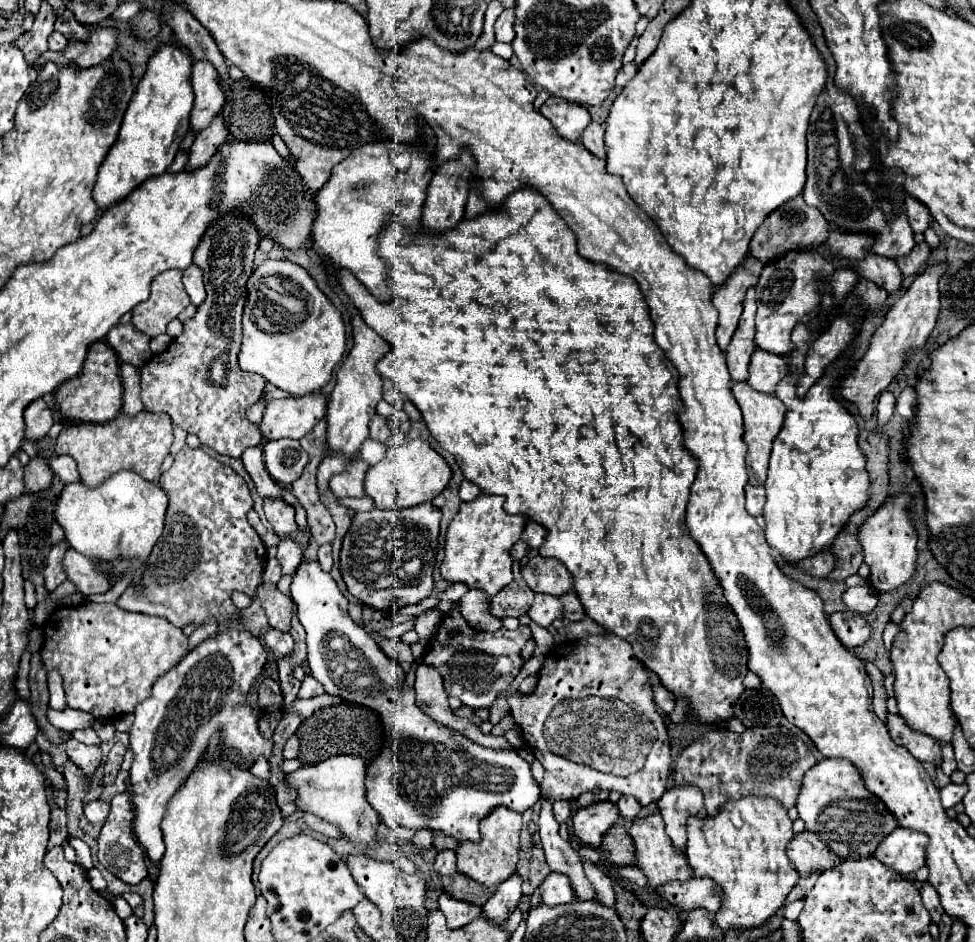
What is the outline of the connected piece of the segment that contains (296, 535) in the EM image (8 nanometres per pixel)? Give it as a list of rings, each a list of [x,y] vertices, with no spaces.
[[[296,528],[294,532],[290,532],[288,534],[292,540],[296,540],[296,544],[302,548],[302,552],[306,552],[308,550],[308,546],[310,546],[310,542],[312,542],[312,532],[310,530],[304,530],[304,528]]]

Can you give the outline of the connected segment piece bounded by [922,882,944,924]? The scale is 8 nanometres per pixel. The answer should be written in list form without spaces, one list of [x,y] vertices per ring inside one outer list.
[[[924,882],[924,886],[922,886],[922,902],[924,902],[924,906],[926,906],[926,910],[930,912],[930,916],[932,916],[932,922],[940,922],[940,916],[944,914],[944,910],[942,910],[942,906],[940,906],[940,896],[938,896],[938,892],[932,888],[932,884],[928,884],[928,882]]]

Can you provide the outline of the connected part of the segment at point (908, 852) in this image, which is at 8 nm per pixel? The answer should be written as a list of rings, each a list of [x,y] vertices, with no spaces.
[[[898,826],[888,838],[880,842],[874,856],[884,864],[890,864],[900,874],[914,874],[926,864],[928,836],[918,830]]]

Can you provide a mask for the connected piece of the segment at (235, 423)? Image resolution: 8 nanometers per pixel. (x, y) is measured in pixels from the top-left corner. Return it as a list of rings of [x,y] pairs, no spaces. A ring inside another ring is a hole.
[[[224,216],[224,220],[208,228],[194,256],[196,266],[204,272],[208,298],[196,316],[184,324],[184,332],[174,338],[162,354],[152,356],[152,360],[140,368],[144,408],[166,412],[176,426],[188,434],[196,434],[204,446],[230,458],[240,458],[246,448],[262,444],[262,434],[258,426],[246,418],[246,408],[260,400],[266,380],[238,366],[242,308],[246,302],[246,282],[254,272],[252,262],[256,248],[258,232],[248,220]]]

